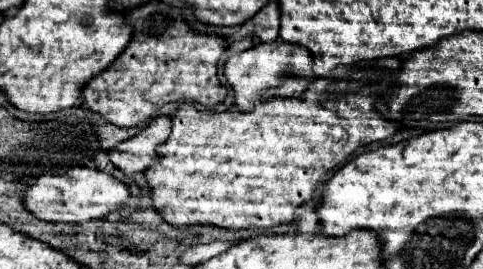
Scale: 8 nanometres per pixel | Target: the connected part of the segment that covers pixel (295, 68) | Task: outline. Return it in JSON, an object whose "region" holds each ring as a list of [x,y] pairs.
{"region":[[[277,40],[271,44],[253,44],[249,50],[227,58],[227,62],[223,66],[223,74],[227,78],[227,84],[233,88],[235,108],[239,112],[253,110],[255,102],[263,102],[267,98],[301,96],[305,92],[305,88],[315,78],[311,54],[289,52],[289,50],[305,50],[305,48]]]}

